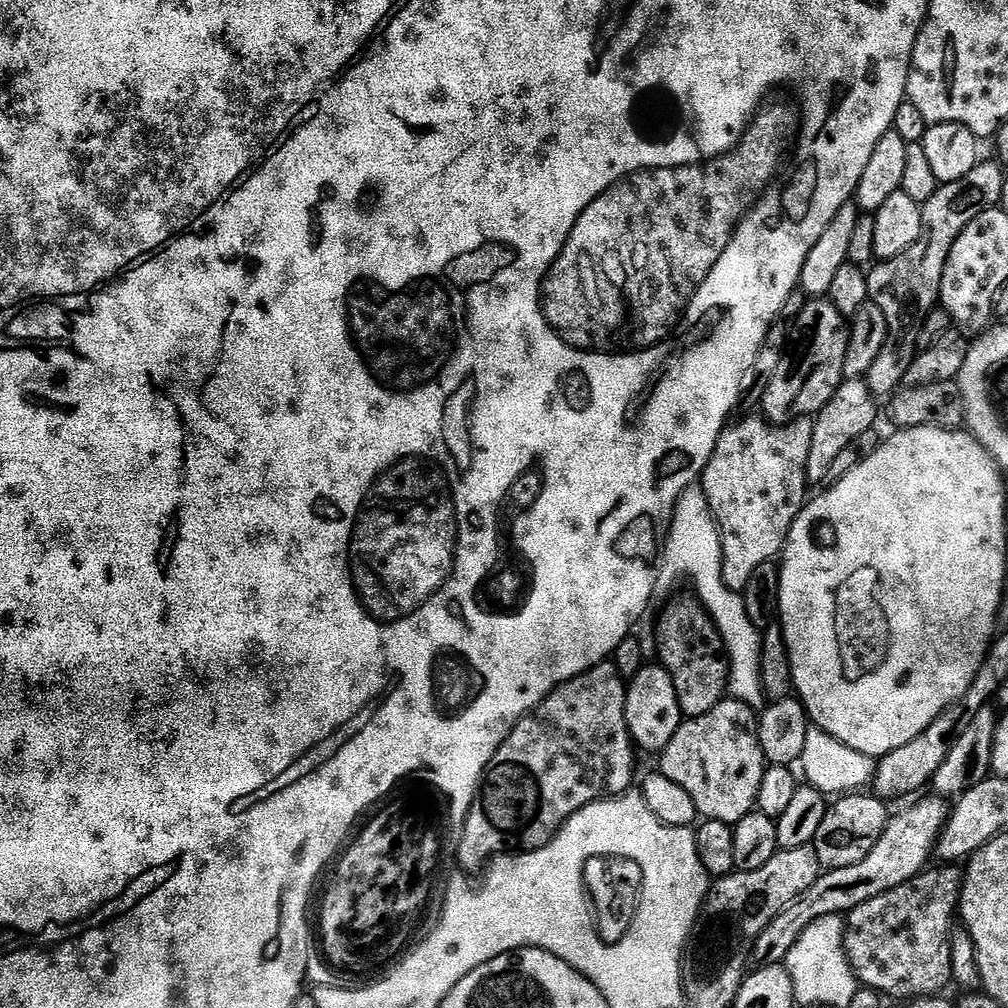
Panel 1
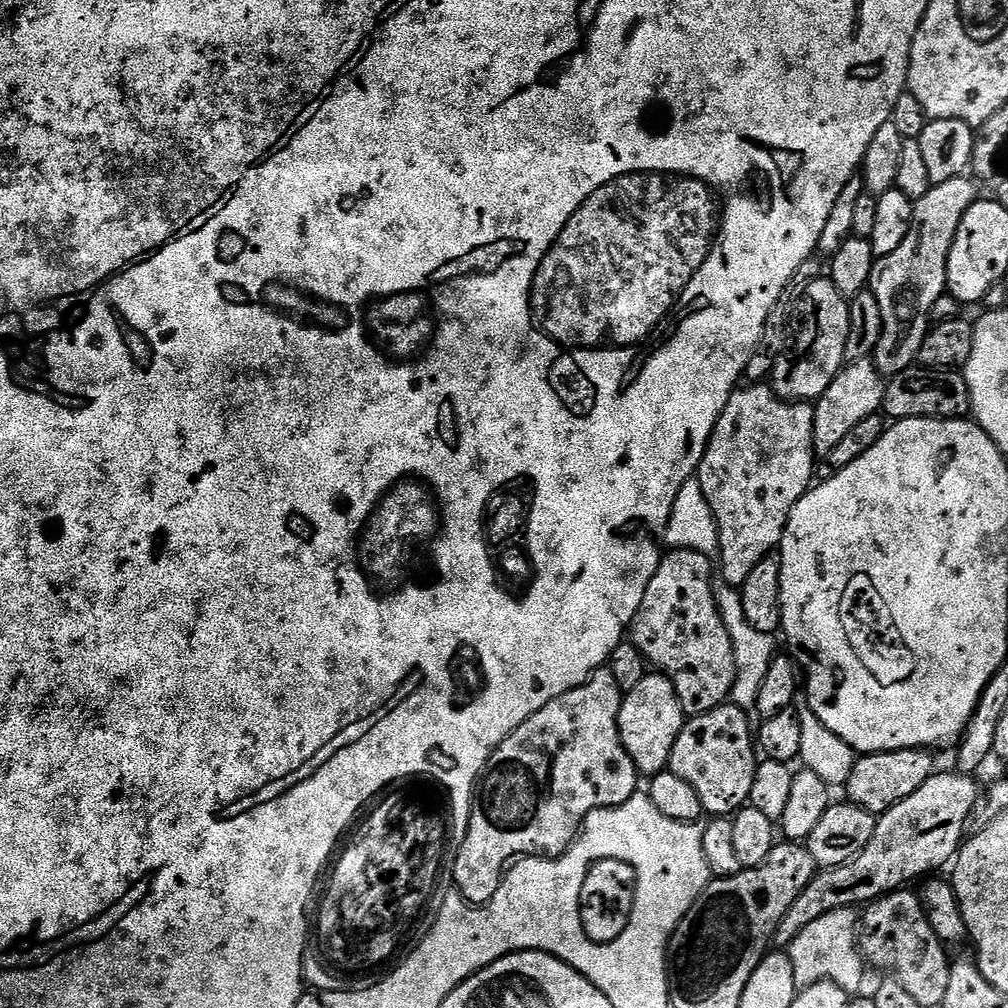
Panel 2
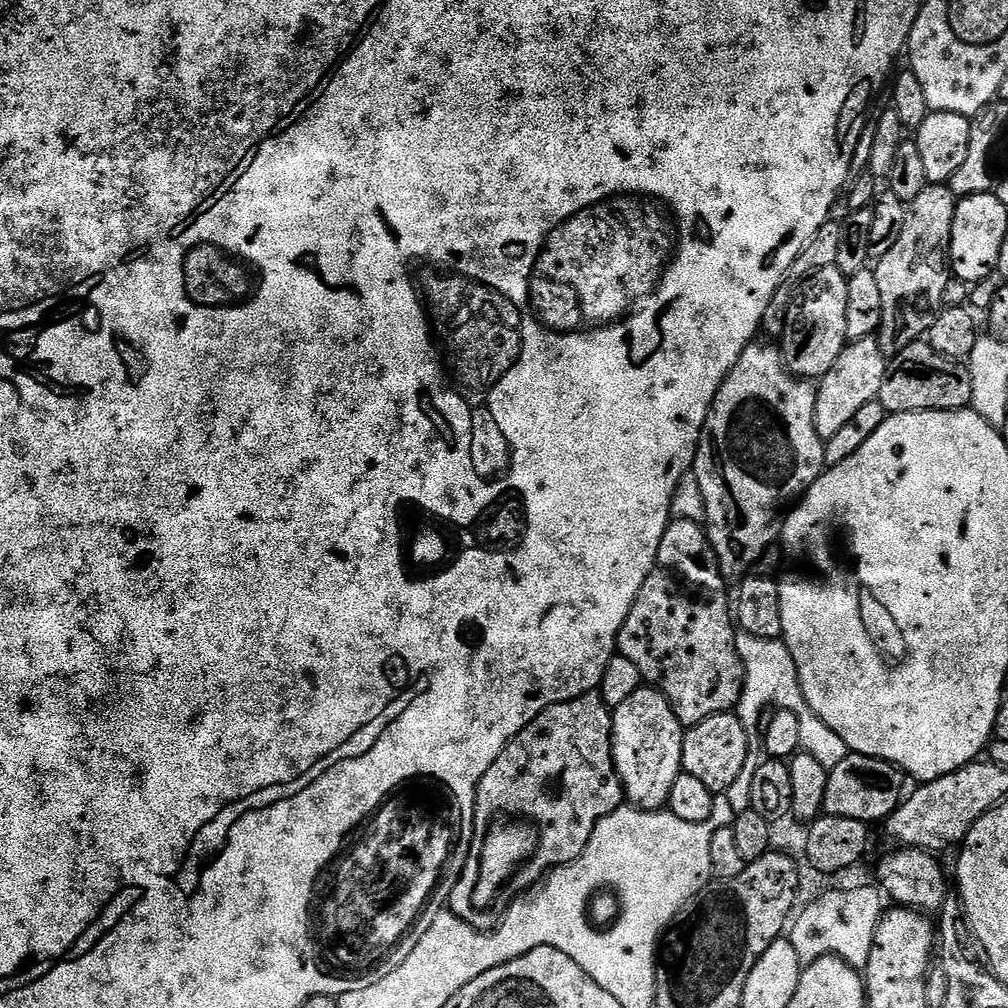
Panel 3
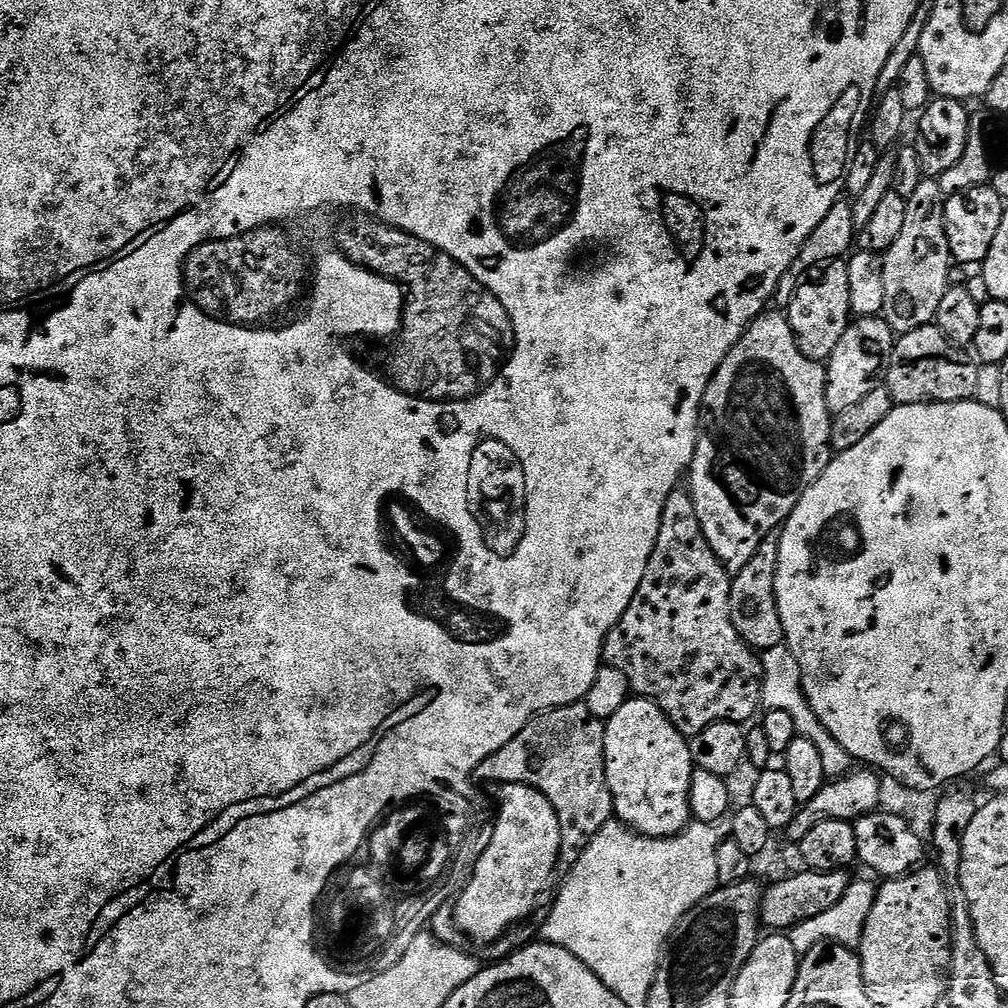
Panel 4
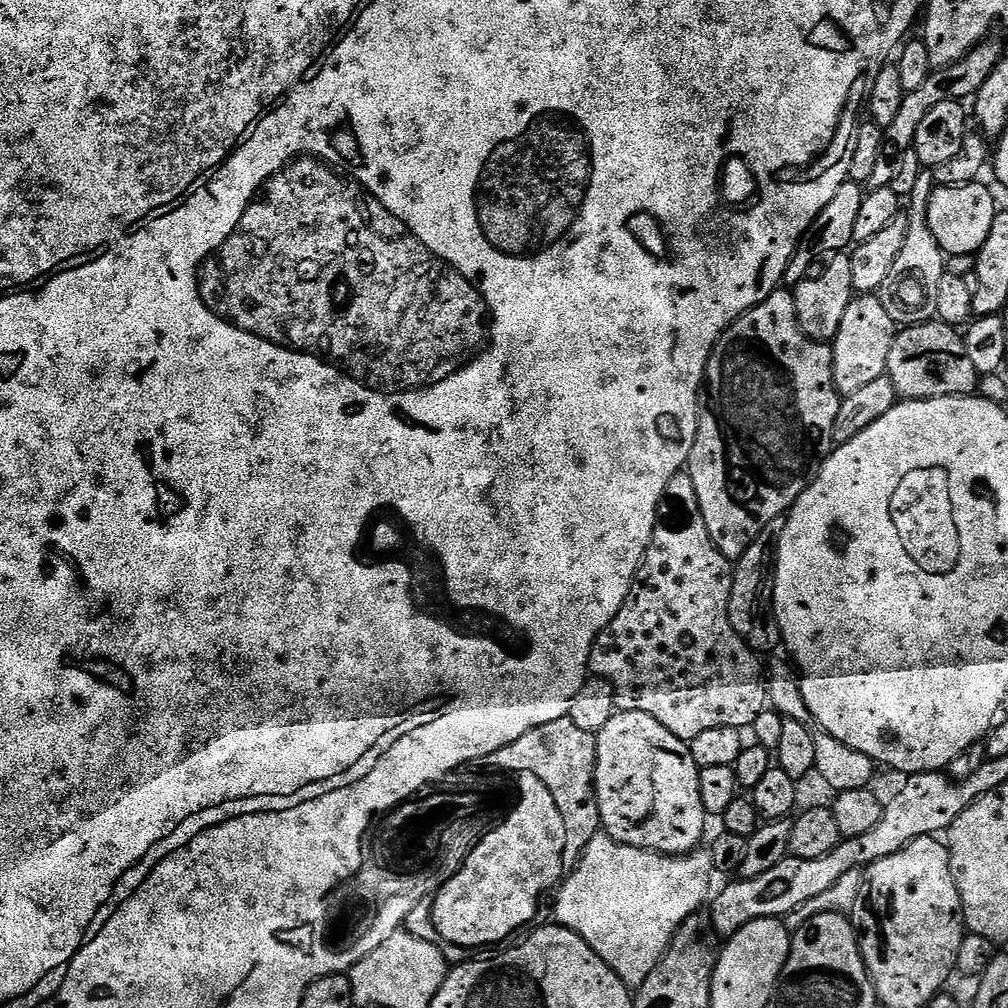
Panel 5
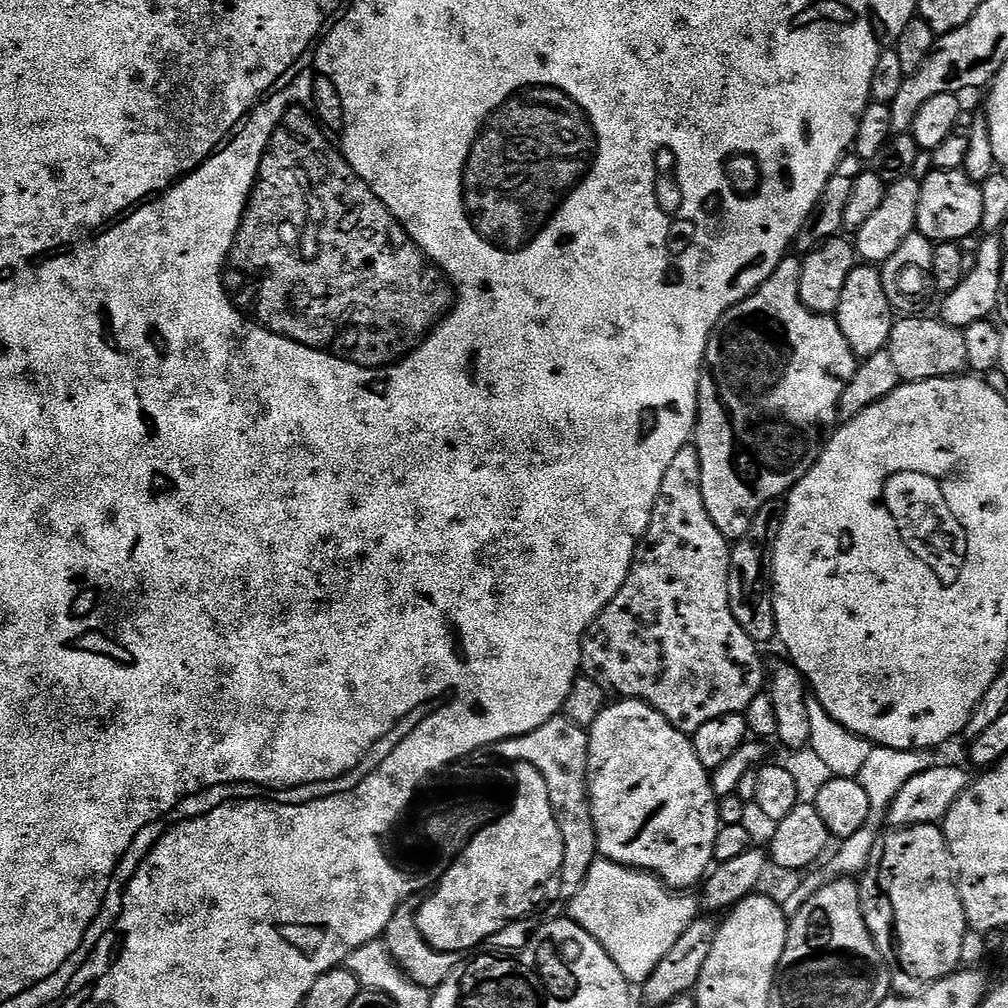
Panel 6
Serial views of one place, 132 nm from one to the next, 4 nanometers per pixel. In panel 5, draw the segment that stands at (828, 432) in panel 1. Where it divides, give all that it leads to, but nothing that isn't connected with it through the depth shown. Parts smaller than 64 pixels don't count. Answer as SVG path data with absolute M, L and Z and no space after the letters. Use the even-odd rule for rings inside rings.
M853 295L852 301L846 306L842 326L838 326L836 339L831 341L836 386L841 393L858 390L858 386L862 386L867 380L887 373L890 346L894 346L897 331L897 321L892 319L886 306L882 306L879 295Z

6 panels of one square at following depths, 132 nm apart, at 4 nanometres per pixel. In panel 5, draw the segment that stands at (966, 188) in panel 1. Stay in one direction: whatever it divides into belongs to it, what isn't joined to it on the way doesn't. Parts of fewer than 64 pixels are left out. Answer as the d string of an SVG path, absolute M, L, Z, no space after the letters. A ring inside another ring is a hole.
M928 170L921 171L918 182L914 182L910 197L912 212L907 213L906 242L902 242L902 251L898 253L898 258L894 258L894 266L890 266L890 274L886 274L886 282L882 282L878 293L882 306L886 306L892 319L905 325L927 321L935 313L938 285L946 270L946 254L940 249L938 238L934 238L928 225L928 203L933 187L933 173Z

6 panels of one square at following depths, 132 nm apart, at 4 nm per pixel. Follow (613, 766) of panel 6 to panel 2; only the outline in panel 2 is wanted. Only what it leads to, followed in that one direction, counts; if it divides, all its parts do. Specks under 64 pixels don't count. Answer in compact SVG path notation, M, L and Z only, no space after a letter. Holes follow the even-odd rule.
M646 675L642 682L638 682L638 686L634 686L634 690L627 692L624 704L620 708L620 737L622 746L626 746L626 754L630 754L641 777L651 778L668 768L674 742L684 729L685 723L686 717L684 707L680 705L680 695L667 676Z

